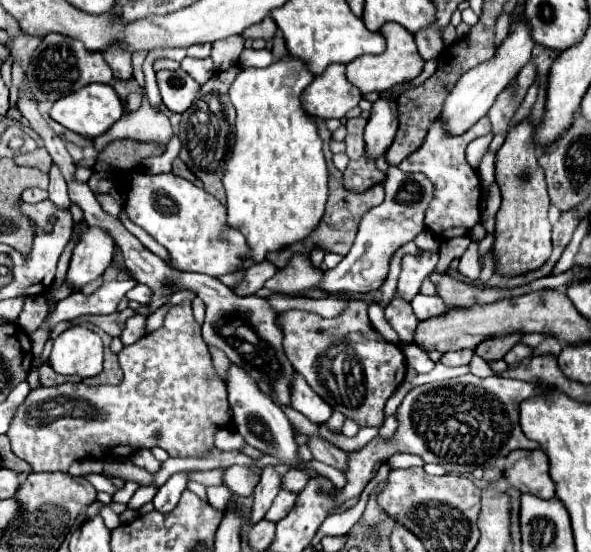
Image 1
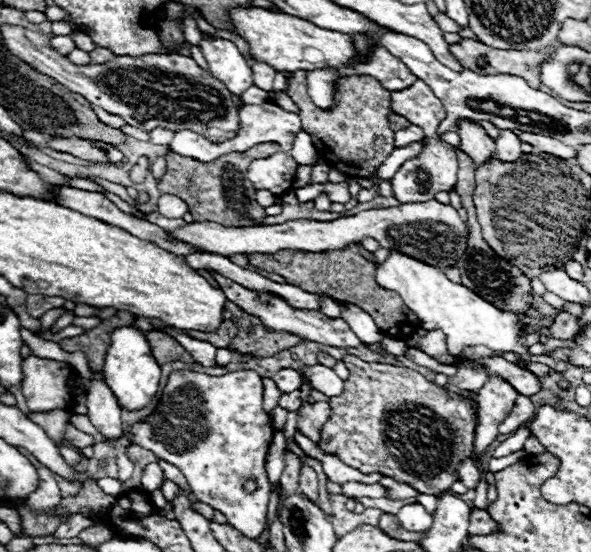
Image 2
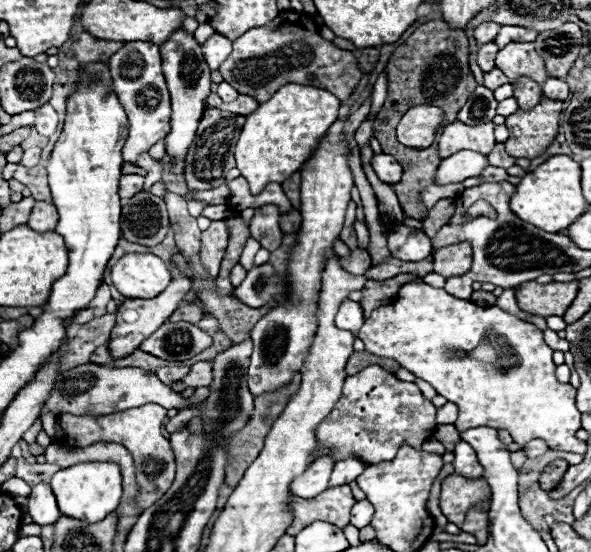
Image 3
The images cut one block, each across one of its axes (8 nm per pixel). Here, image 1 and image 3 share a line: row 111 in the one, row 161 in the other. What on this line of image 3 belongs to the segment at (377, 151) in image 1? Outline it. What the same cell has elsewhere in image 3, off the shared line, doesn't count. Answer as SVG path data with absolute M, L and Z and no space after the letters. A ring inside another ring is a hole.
M386 154L374 156L372 158L372 168L382 182L396 184L402 178L402 168L398 166L398 162L392 156L386 156Z

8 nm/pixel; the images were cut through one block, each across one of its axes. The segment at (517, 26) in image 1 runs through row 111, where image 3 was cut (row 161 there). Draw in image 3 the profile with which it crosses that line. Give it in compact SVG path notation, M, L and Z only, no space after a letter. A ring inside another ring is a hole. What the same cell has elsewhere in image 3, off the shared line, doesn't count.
M462 150L442 160L436 172L436 184L454 184L464 182L466 178L476 178L488 166L488 158L480 152Z

